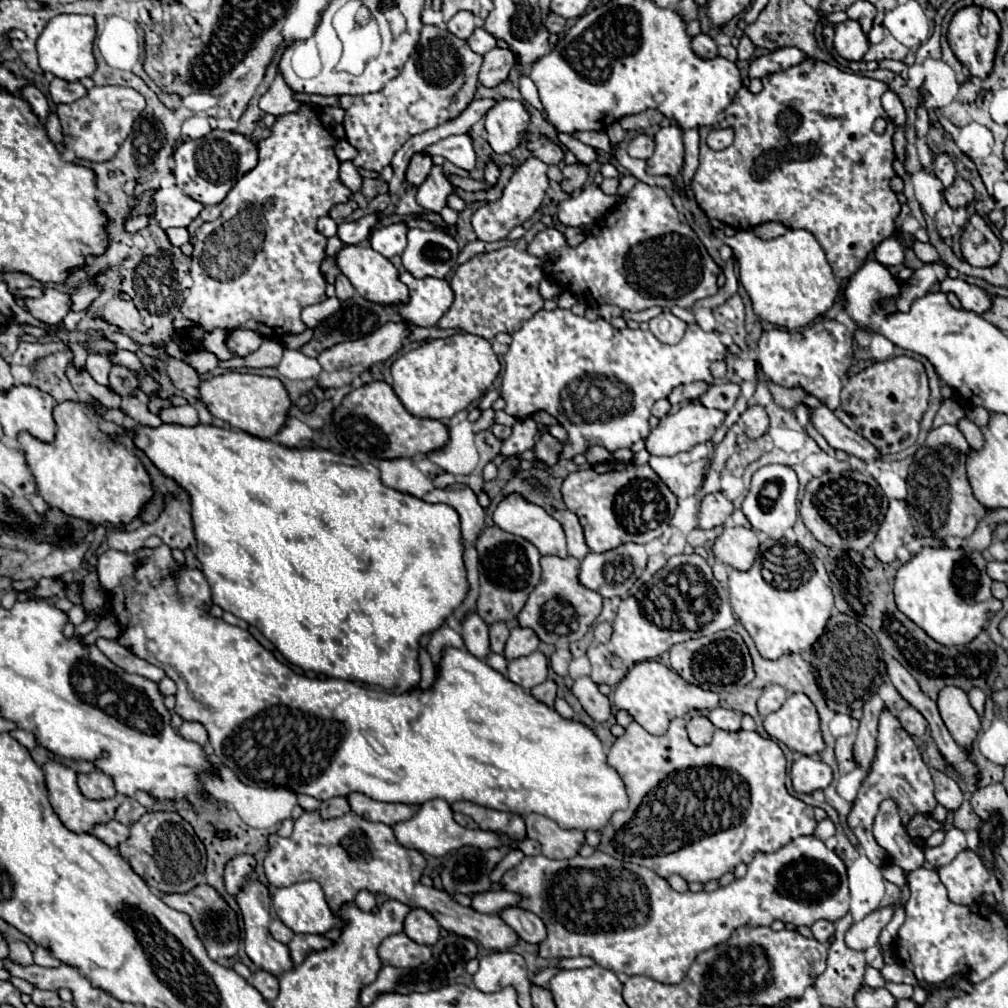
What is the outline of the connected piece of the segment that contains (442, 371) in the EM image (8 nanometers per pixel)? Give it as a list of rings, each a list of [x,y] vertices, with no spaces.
[[[458,332],[450,338],[426,342],[394,360],[392,390],[412,416],[444,420],[480,398],[492,386],[498,372],[500,364],[490,342],[468,332]]]

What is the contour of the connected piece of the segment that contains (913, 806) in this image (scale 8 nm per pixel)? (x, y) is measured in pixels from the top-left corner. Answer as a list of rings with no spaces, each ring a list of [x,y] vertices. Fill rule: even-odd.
[[[884,708],[882,714],[880,714],[876,756],[874,756],[870,772],[866,774],[866,778],[864,778],[864,782],[860,786],[858,798],[852,804],[852,812],[848,816],[848,826],[856,834],[864,854],[878,868],[882,868],[888,862],[888,854],[874,842],[874,838],[872,838],[872,822],[874,822],[874,816],[878,812],[880,802],[886,800],[886,798],[894,798],[896,800],[900,816],[902,816],[902,824],[908,824],[910,816],[914,816],[914,814],[930,814],[936,808],[934,782],[932,782],[930,768],[922,760],[922,754],[920,754],[918,746],[914,744],[912,736],[902,728],[900,720],[892,714],[890,708]]]

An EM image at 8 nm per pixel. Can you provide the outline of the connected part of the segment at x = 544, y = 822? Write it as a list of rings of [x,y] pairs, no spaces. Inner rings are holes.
[[[540,814],[524,816],[528,838],[538,840],[546,858],[572,858],[578,854],[580,842],[584,842],[582,830],[560,828],[554,820]]]

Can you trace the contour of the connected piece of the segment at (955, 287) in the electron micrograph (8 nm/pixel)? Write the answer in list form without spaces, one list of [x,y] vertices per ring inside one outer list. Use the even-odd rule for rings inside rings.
[[[946,278],[942,282],[942,292],[954,292],[960,298],[962,308],[964,310],[972,310],[976,314],[984,314],[992,306],[992,296],[988,292],[984,292],[982,288],[972,286],[968,282],[960,280],[960,278],[958,280]]]

